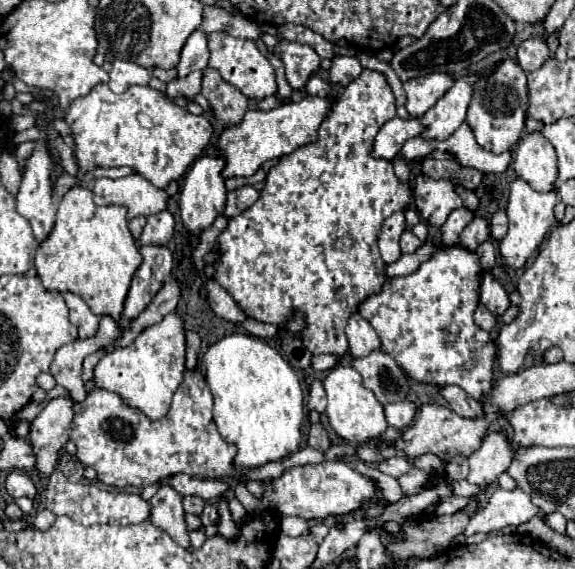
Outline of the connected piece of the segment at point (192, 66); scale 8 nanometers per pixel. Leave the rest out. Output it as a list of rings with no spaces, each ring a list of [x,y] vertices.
[[[197,29],[189,35],[181,49],[181,59],[177,65],[179,77],[187,77],[193,71],[203,71],[209,61],[209,49],[207,49],[207,35],[205,31]]]

